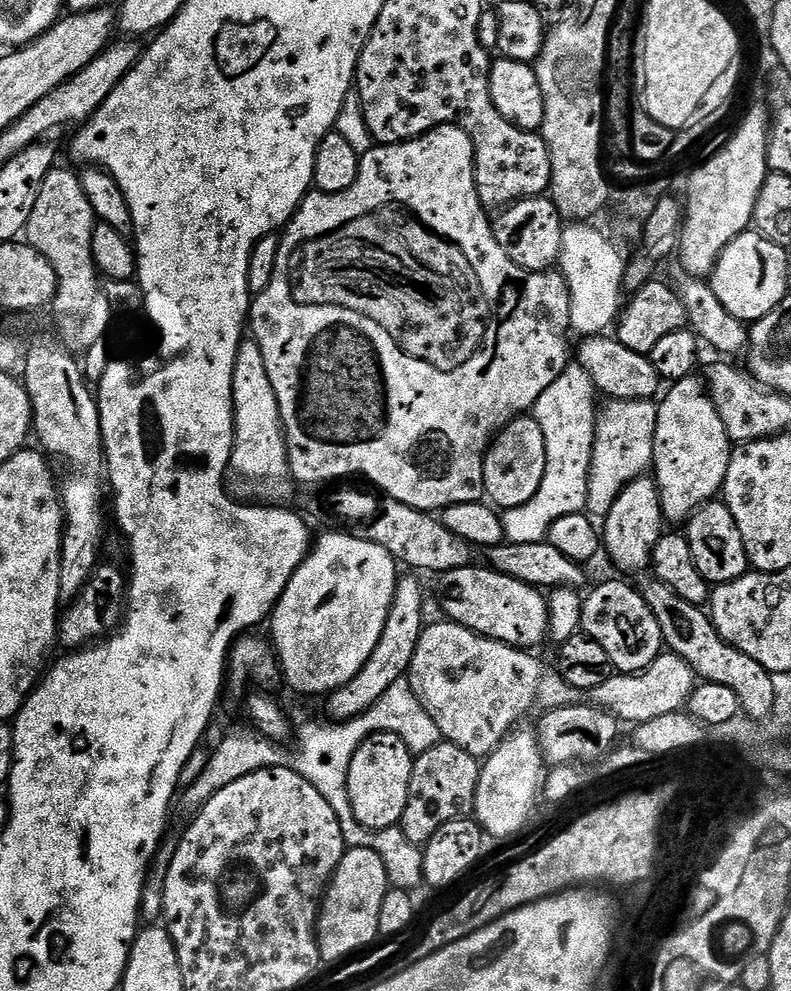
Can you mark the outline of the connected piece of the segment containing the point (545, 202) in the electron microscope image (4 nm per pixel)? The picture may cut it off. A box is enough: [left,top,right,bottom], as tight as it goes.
[494,195,566,272]

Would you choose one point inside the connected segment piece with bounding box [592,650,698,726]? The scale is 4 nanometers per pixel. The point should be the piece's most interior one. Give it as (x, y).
(667, 685)

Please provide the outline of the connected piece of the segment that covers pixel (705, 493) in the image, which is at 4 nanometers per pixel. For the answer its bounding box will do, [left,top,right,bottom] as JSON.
[652,374,734,522]

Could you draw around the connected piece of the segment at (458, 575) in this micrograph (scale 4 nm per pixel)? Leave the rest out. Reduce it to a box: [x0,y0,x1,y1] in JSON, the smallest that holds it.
[443,566,549,649]

